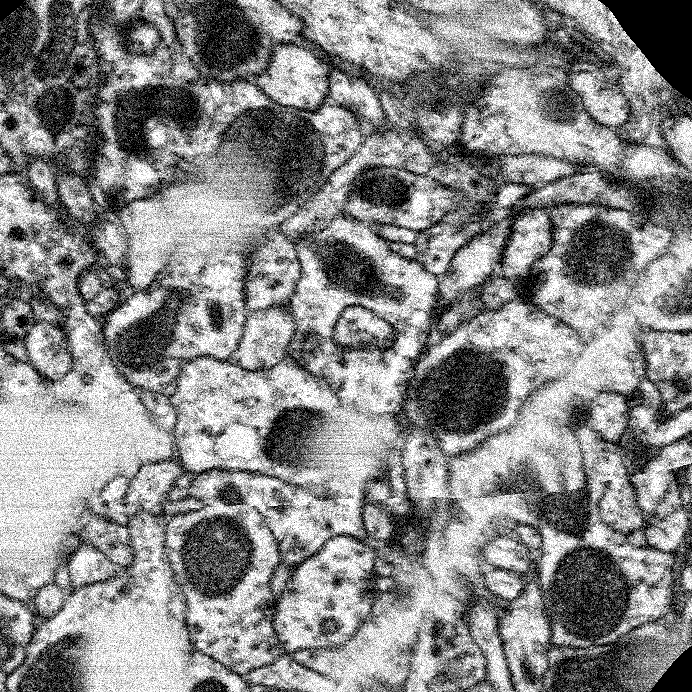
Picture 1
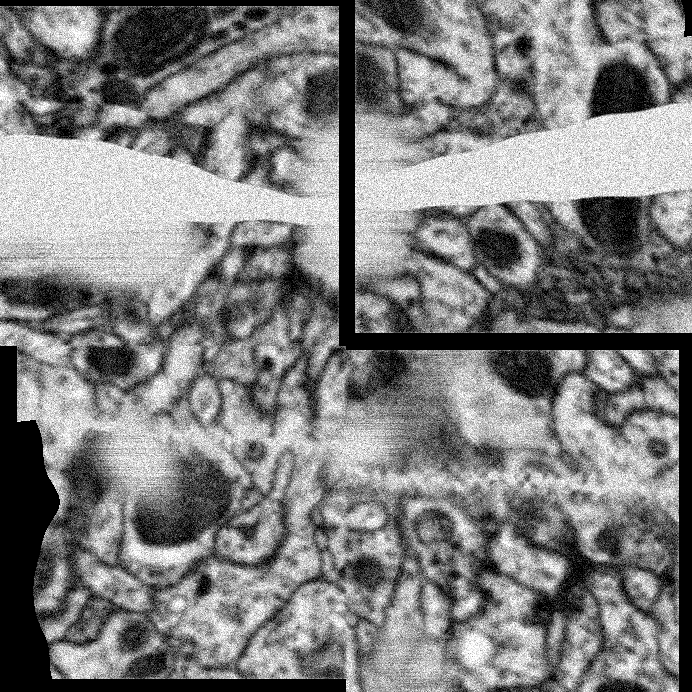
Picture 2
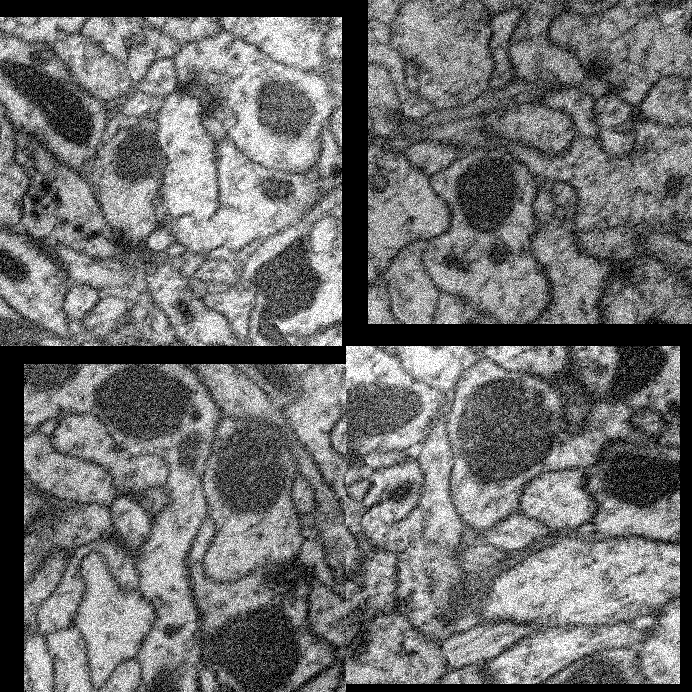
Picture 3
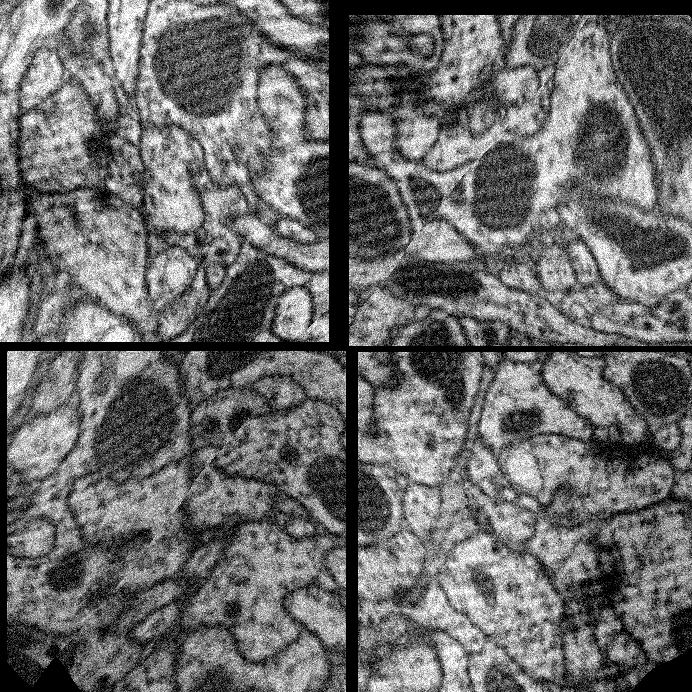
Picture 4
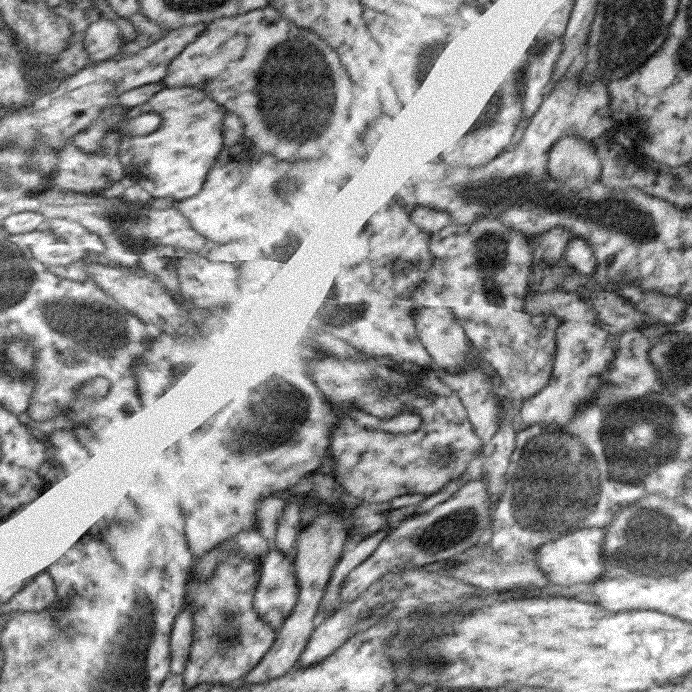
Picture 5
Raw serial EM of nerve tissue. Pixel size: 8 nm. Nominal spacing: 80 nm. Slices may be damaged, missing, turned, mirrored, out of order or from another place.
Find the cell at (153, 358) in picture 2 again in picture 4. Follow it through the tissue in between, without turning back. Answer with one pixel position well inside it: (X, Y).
(508, 595)

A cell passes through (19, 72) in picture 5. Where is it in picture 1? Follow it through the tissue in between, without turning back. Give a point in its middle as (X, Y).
(447, 659)

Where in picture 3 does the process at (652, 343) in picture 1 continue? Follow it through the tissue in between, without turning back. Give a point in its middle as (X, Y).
(114, 622)

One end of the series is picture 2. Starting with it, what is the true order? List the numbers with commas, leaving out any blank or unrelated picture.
2, 5, 1, 3, 4

